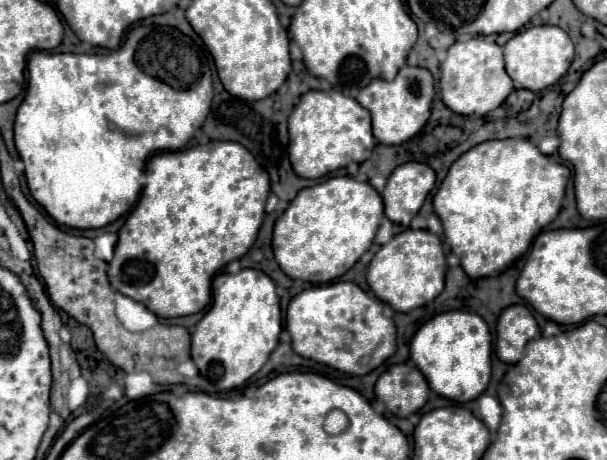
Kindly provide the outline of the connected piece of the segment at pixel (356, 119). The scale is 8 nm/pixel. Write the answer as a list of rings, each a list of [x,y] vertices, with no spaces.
[[[335,89],[305,93],[289,115],[289,159],[299,177],[319,179],[349,163],[363,163],[371,157],[373,147],[375,139],[367,109]]]

